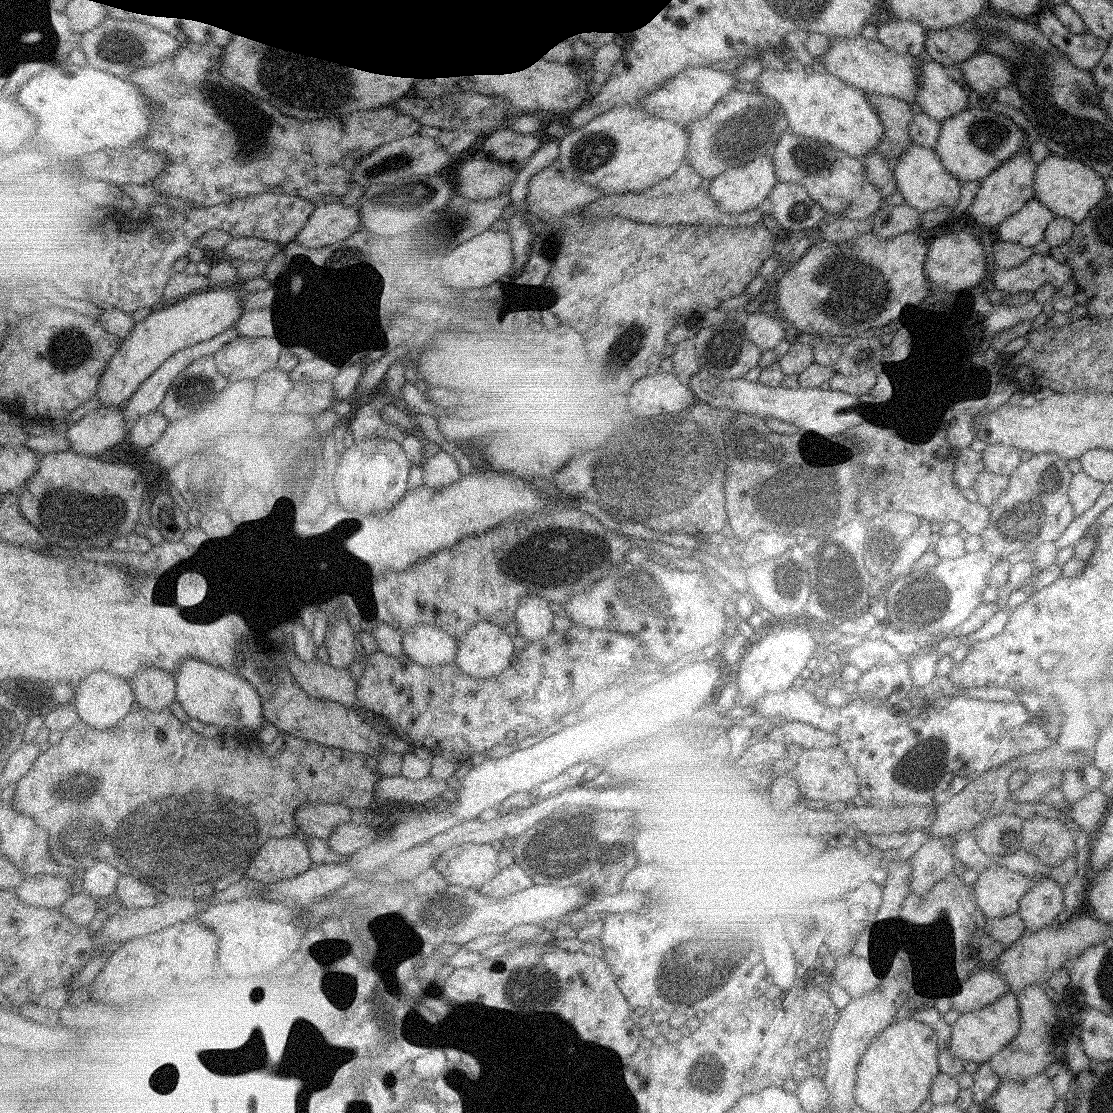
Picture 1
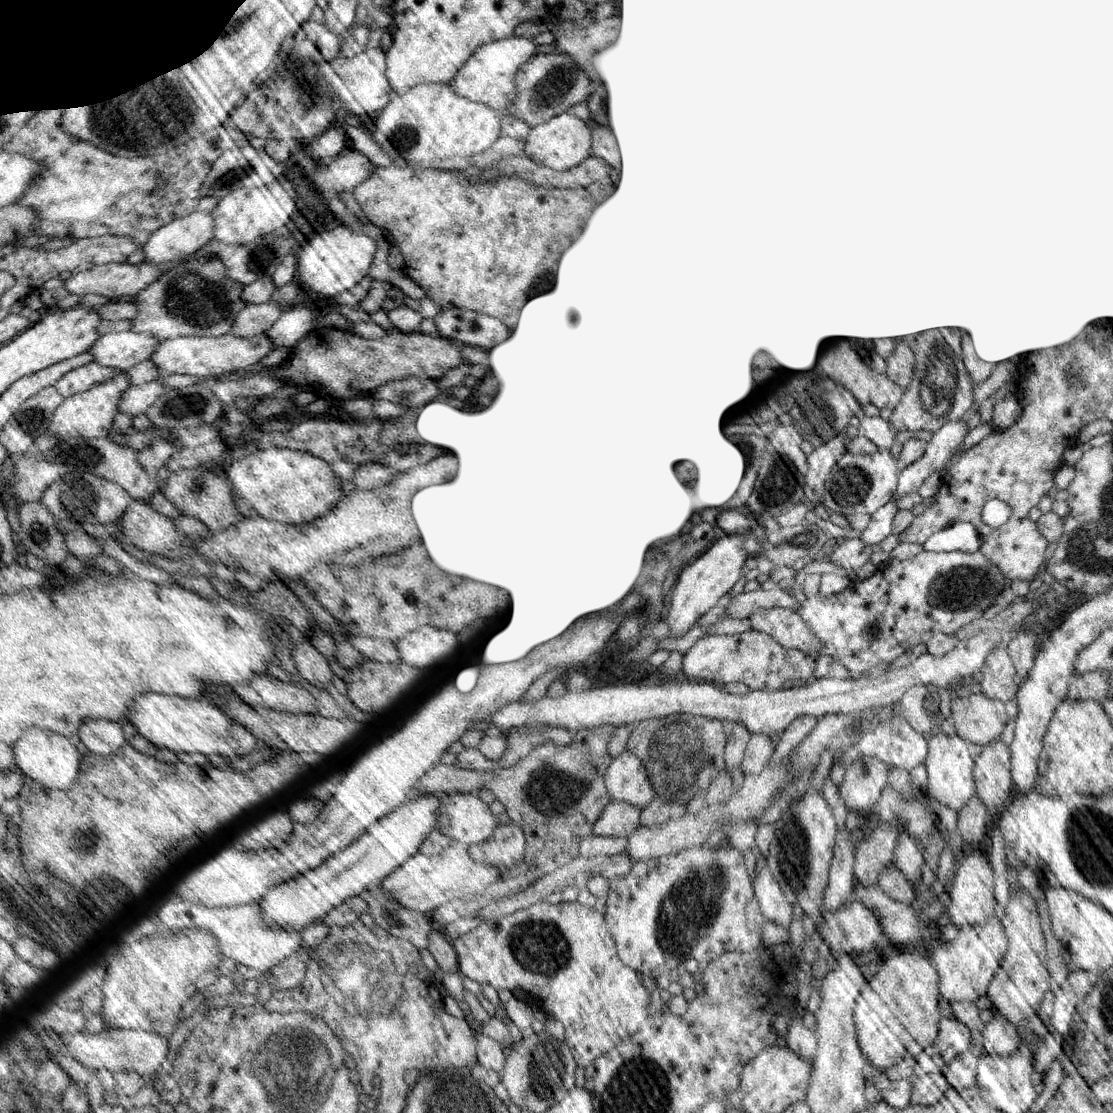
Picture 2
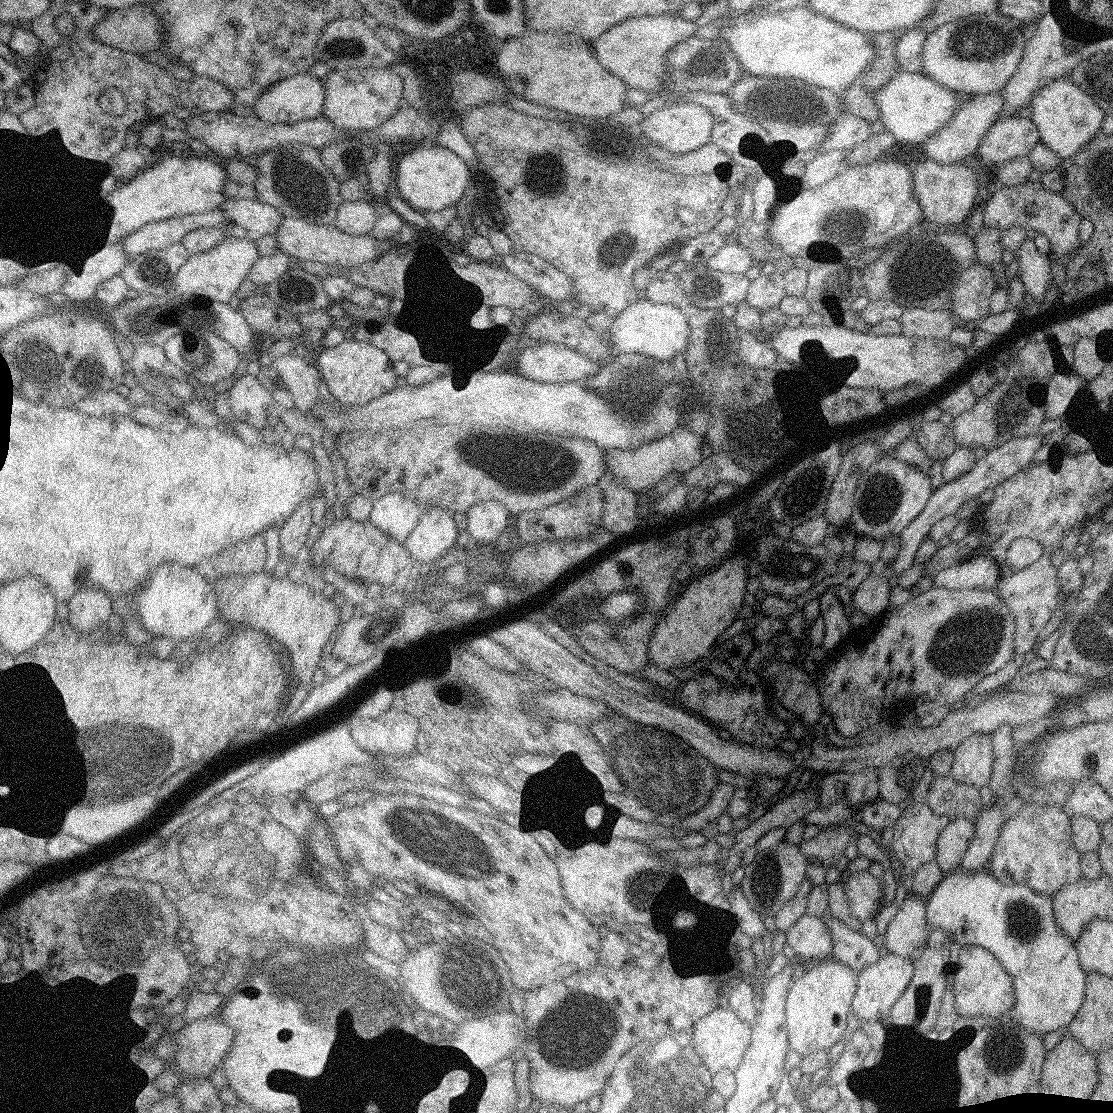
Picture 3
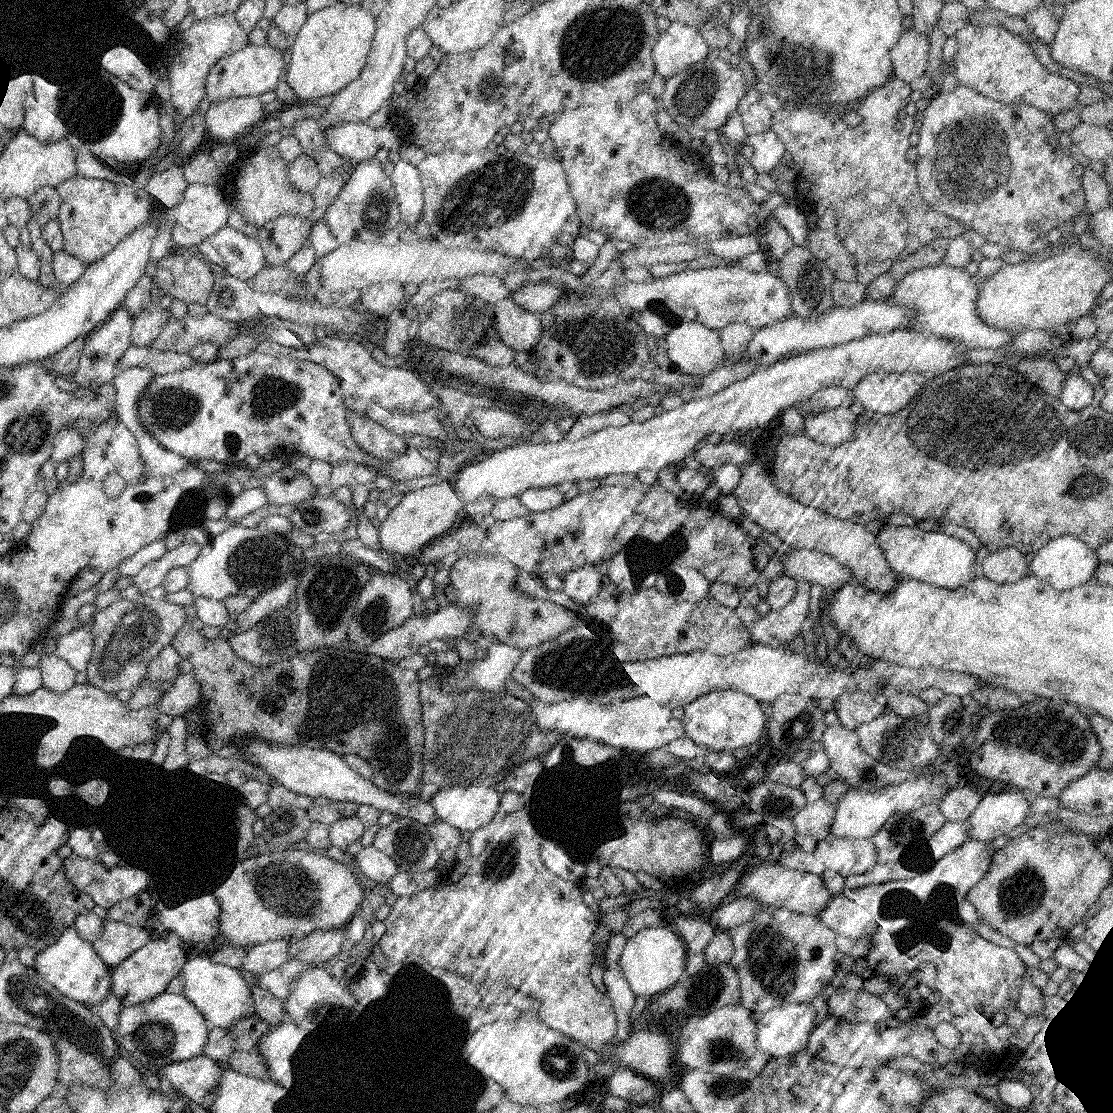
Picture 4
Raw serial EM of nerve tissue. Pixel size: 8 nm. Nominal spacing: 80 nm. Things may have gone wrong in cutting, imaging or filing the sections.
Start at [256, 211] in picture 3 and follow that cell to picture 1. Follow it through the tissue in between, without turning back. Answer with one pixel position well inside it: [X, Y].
[263, 322]

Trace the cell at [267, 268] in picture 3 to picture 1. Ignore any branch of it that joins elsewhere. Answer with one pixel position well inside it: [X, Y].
[273, 387]

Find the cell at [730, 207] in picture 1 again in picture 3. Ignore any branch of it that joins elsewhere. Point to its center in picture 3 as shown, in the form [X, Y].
[682, 128]

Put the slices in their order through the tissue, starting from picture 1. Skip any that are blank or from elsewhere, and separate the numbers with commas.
1, 4, 2, 3

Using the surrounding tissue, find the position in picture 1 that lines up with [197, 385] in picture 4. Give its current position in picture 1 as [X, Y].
[1020, 740]

